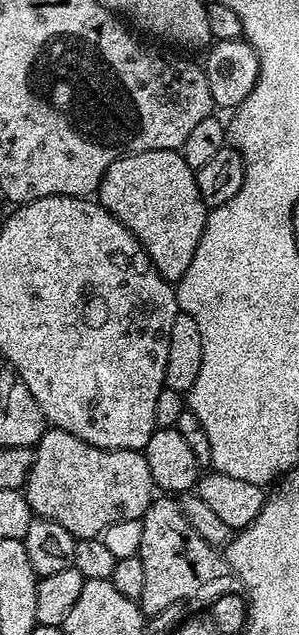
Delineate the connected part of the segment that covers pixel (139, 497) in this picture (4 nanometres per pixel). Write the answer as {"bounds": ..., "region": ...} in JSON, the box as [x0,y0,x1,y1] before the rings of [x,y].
{"bounds":[23,427,155,540],"region":[[[50,427],[35,445],[33,465],[23,493],[34,517],[59,522],[59,526],[71,530],[71,534],[78,540],[86,540],[92,536],[100,537],[109,526],[117,522],[140,520],[154,502],[155,485],[151,470],[147,470],[144,451],[96,448],[75,438],[75,434],[67,434],[67,430]]]}

